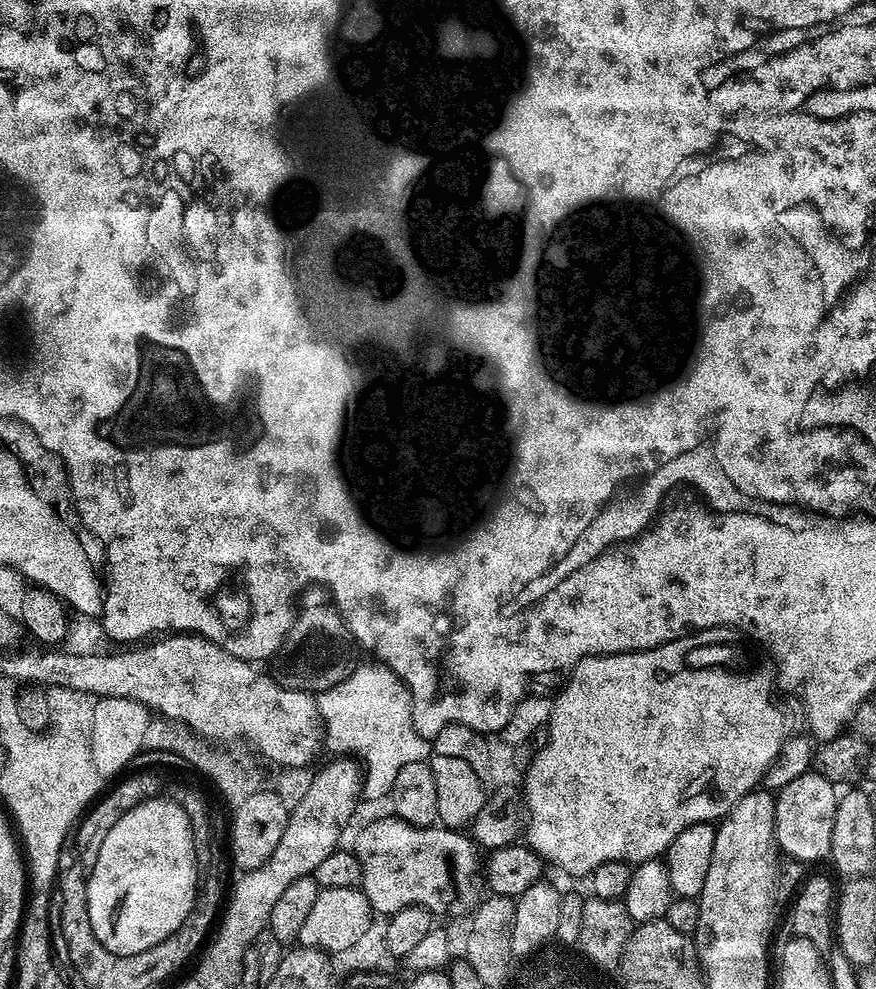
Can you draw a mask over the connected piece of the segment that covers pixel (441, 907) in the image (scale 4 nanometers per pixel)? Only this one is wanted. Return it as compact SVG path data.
M391 814L363 825L358 832L360 833L357 834L356 841L350 844L350 848L355 852L356 862L360 866L360 888L370 902L373 913L380 915L381 912L381 917L387 918L393 912L417 904L433 914L439 914L450 911L459 902L460 896L471 894L472 879L475 876L477 879L478 876L478 848L463 831L443 826L419 828Z

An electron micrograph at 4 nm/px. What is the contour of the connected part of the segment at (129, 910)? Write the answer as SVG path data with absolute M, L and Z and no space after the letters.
M147 798L134 806L106 834L98 862L87 873L90 923L102 946L116 955L132 955L148 950L170 937L186 920L198 891L194 838L190 818L175 799Z

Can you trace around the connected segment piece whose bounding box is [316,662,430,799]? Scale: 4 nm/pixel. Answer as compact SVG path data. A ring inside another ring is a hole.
M357 663L356 669L340 684L316 696L324 725L326 748L332 754L350 754L355 749L362 759L362 792L370 799L391 793L398 770L409 762L422 762L430 756L430 744L419 736L412 717L412 696L408 686L382 663Z

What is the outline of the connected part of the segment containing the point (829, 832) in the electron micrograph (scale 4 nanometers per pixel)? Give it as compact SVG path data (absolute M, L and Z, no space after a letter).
M809 770L787 782L775 793L776 846L785 857L811 862L827 861L831 854L838 788L822 774Z

